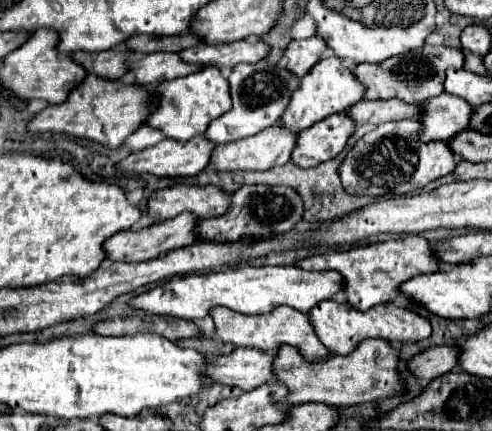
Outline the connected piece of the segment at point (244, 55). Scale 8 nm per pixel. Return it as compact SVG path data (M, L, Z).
M237 41L227 45L195 45L179 53L181 61L197 65L213 65L217 69L233 69L239 63L257 63L267 55L269 47L261 41Z

